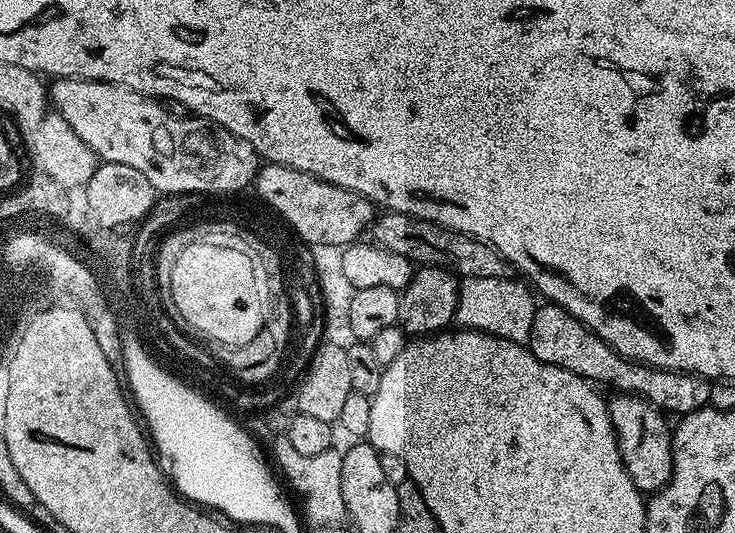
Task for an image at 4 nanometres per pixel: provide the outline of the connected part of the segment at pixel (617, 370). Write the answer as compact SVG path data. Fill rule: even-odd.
M551 302L541 303L537 307L527 347L531 348L537 358L550 366L562 366L562 370L570 370L597 385L609 384L610 387L616 388L612 390L617 393L640 396L665 414L676 412L677 417L682 417L699 408L709 407L710 383L704 377L669 372L663 368L649 368L646 364L627 360L609 344L602 342L602 338L593 334L585 324L578 322L578 318L574 318L565 308L559 308Z

